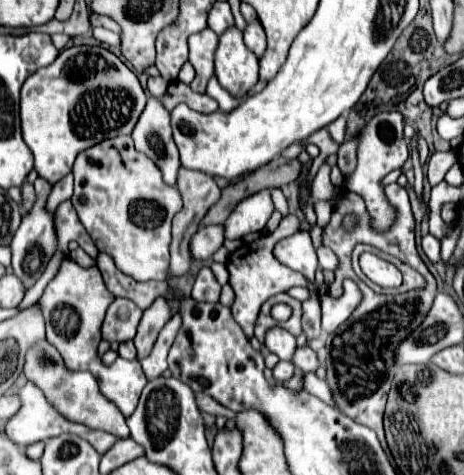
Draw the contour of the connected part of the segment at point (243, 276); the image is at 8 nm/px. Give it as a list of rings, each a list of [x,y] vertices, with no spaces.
[[[289,214],[281,220],[281,224],[277,226],[277,230],[273,234],[263,234],[259,240],[251,242],[251,244],[243,244],[227,260],[229,284],[235,290],[235,302],[231,306],[231,314],[233,314],[235,322],[243,328],[247,338],[253,336],[253,326],[255,326],[255,320],[257,320],[257,314],[259,314],[259,308],[263,302],[267,302],[271,296],[275,296],[279,292],[287,292],[293,286],[309,288],[309,280],[305,280],[305,276],[301,276],[301,272],[291,270],[289,266],[277,262],[273,256],[275,244],[279,240],[295,234],[297,230],[299,230],[299,220],[297,220],[297,216]]]

